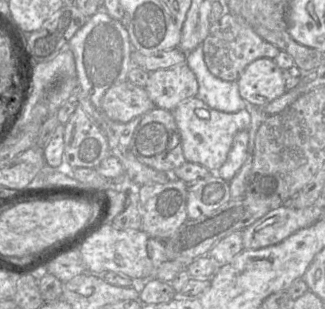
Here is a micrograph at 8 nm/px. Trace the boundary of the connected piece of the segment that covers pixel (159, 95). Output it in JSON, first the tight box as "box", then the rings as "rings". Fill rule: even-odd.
{"box":[144,63,199,111],"rings":[[[184,63],[150,72],[144,89],[156,108],[173,111],[183,101],[196,97],[199,86],[195,74]]]}

